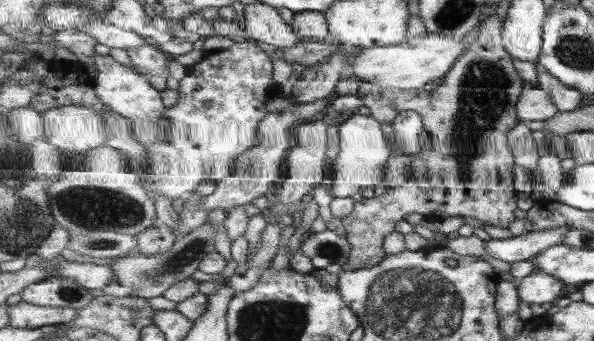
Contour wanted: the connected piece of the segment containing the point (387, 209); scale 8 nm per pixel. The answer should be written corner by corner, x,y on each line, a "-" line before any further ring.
492,16
488,19
485,19
481,24
481,28
479,29
478,38
475,41
471,41
468,43
468,50
466,50
466,54
462,55
458,58
456,64
452,70
442,79
442,86
437,87
432,94
425,92
423,89
398,89
398,88
386,88
380,87
380,84
371,84
360,81
356,76
350,76
344,80
342,80
336,89
337,96
348,96
353,95
364,103
371,111
371,116
374,117
377,121
392,123
396,120
396,117
401,112
406,112
409,110
413,110
419,112
423,116
424,121
424,130
422,131
421,147
422,152
419,154
412,155
412,176
414,176
414,186
398,186
398,188
390,188
390,192
386,194
386,196
376,195
376,197
371,198
361,198
355,204
354,210
346,216
346,218
341,219
345,230
347,231
347,239
351,242
353,246
353,251
351,252
350,262
342,268
342,270
351,271
358,270
366,267
373,267
377,264
380,264
386,257
386,251
384,250
384,241
386,236
391,232
396,230
396,224
400,222
400,220
404,220
408,214
412,214
412,212
417,212
424,216
424,218
428,221
442,220
448,217
466,217
476,218
480,220
484,224
500,226
502,228
509,228
510,224
514,222
516,218
516,214
514,214
514,210
518,208
518,202
516,202
517,192
514,190
514,164
516,164
514,159
513,150
509,145
509,130
514,128
519,122
519,116
517,113
517,105
520,102
520,98
522,94
524,94
524,80
519,75
519,72
516,71
515,65
511,62
512,56
506,51
505,44
503,43
503,32
505,29
505,20
499,20
497,16

